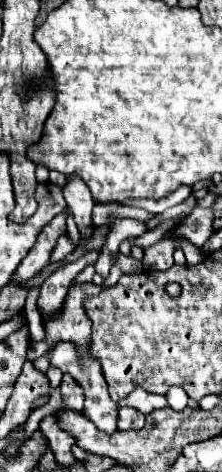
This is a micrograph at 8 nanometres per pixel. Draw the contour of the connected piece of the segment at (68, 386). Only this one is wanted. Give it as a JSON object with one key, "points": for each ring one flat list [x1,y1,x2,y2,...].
{"points":[[64,376,62,384,60,384,60,392,62,392,62,400,64,404,74,410,74,412,82,412,82,386,72,378,72,376]]}

